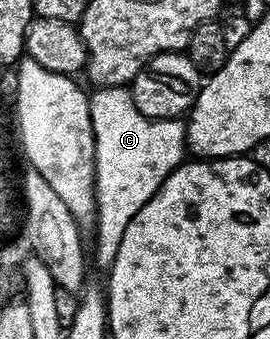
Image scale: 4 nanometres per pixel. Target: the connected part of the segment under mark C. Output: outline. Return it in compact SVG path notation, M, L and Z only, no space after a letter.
M100 86L94 92L96 94L92 93L89 98L91 123L93 124L93 136L95 137L95 233L93 241L95 241L95 254L99 257L100 264L103 265L103 268L110 268L117 256L117 248L121 248L121 236L125 236L125 228L129 228L133 216L137 216L137 212L141 212L141 208L145 208L145 204L157 192L157 188L161 188L161 184L184 161L185 151L187 150L187 127L179 120L170 122L141 116L141 112L137 112L137 104L133 104L130 89L122 86Z

